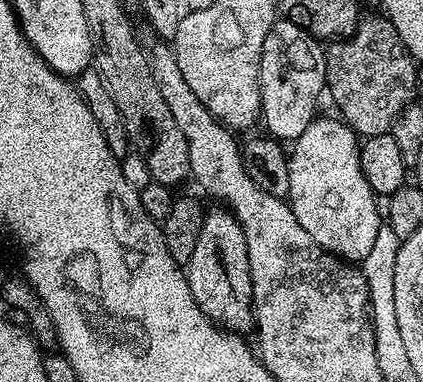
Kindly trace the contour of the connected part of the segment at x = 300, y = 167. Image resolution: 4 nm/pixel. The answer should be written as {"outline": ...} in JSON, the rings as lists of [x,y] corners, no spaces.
{"outline":[[[319,116],[306,128],[304,135],[300,135],[297,141],[293,142],[288,153],[288,204],[296,215],[296,223],[300,223],[300,227],[304,227],[308,235],[312,235],[320,248],[336,254],[344,261],[362,263],[375,244],[377,231],[384,225],[384,221],[380,216],[379,198],[372,191],[372,187],[368,187],[364,171],[360,171],[360,138],[345,121],[334,117]]]}

